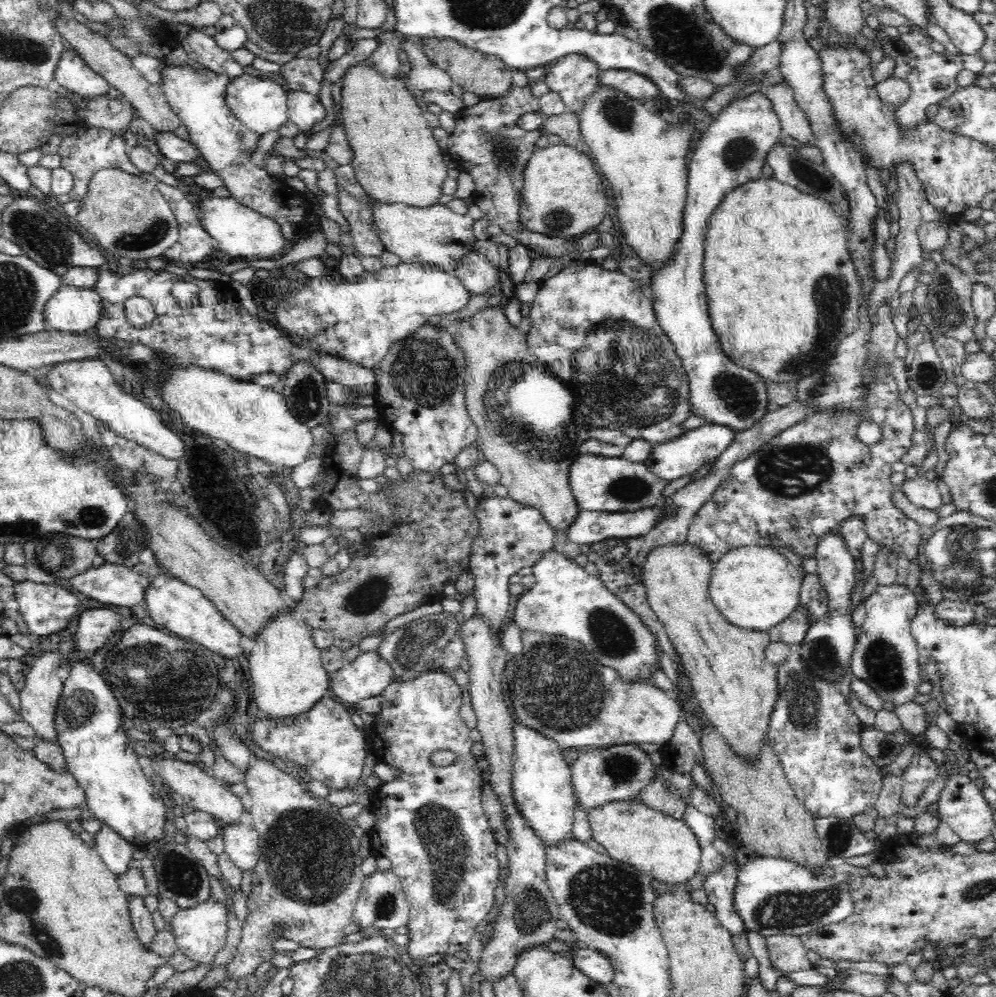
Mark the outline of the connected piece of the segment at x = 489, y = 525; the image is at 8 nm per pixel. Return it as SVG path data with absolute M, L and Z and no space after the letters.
M483 494L473 514L480 524L480 532L472 544L470 561L470 572L475 576L476 608L491 630L500 635L510 619L513 599L508 591L511 586L508 579L522 568L533 568L538 560L542 560L542 556L553 549L555 532L546 525L538 510L518 505L511 497Z

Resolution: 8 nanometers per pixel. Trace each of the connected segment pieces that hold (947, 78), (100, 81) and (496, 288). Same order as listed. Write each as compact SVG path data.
M913 29L908 34L900 34L896 40L891 37L882 44L884 58L894 59L896 68L892 70L890 77L902 79L910 85L911 93L908 100L898 108L896 117L902 127L913 127L918 121L925 119L924 112L930 104L941 102L943 98L948 98L955 93L958 88L956 80L958 73L964 70L961 56L955 53L946 52L946 54L936 54L930 48L933 39L921 30Z
M74 50L62 54L54 79L62 88L86 98L100 97L110 90L108 82L94 73Z
M472 250L464 255L454 270L454 276L460 278L462 286L472 294L490 294L494 296L502 293L502 283L498 274L500 269L492 266L484 254Z

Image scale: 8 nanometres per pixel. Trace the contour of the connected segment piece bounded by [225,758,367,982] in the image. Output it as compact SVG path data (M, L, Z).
M256 758L244 774L244 782L252 798L250 816L259 834L260 856L251 879L250 895L247 898L247 918L242 922L240 943L234 958L227 964L227 978L231 981L247 978L254 974L264 962L269 962L276 952L272 942L278 938L294 940L304 948L326 949L346 942L344 928L353 923L355 904L363 880L362 858L358 855L360 839L352 833L338 810L328 801L313 797L305 784L290 777L274 766L272 761Z

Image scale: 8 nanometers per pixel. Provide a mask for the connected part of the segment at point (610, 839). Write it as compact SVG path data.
M639 798L609 802L604 806L599 806L598 809L587 810L587 813L587 819L592 829L591 838L604 846L605 852L614 860L628 863L634 869L638 869L642 873L648 873L653 876L652 878L666 884L684 882L691 879L696 872L699 872L700 866L698 864L700 864L701 856L699 839L695 837L695 834L683 819L676 820L676 818L664 813L655 812L655 810L641 804Z

